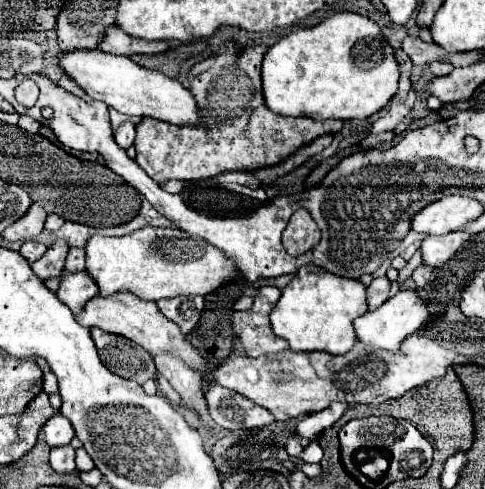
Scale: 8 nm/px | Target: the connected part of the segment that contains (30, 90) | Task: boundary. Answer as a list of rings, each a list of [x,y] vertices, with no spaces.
[[[26,80],[16,88],[16,98],[20,104],[34,104],[38,98],[38,86],[32,80]]]

